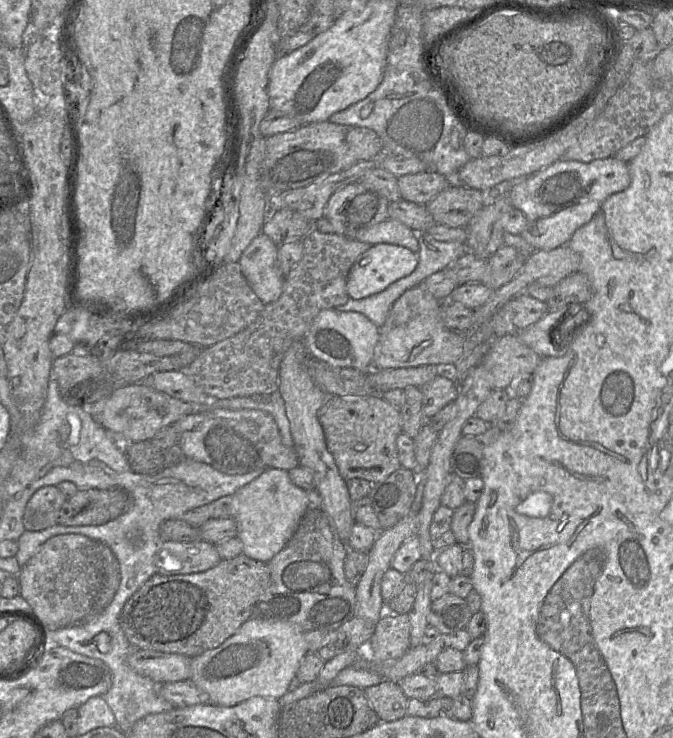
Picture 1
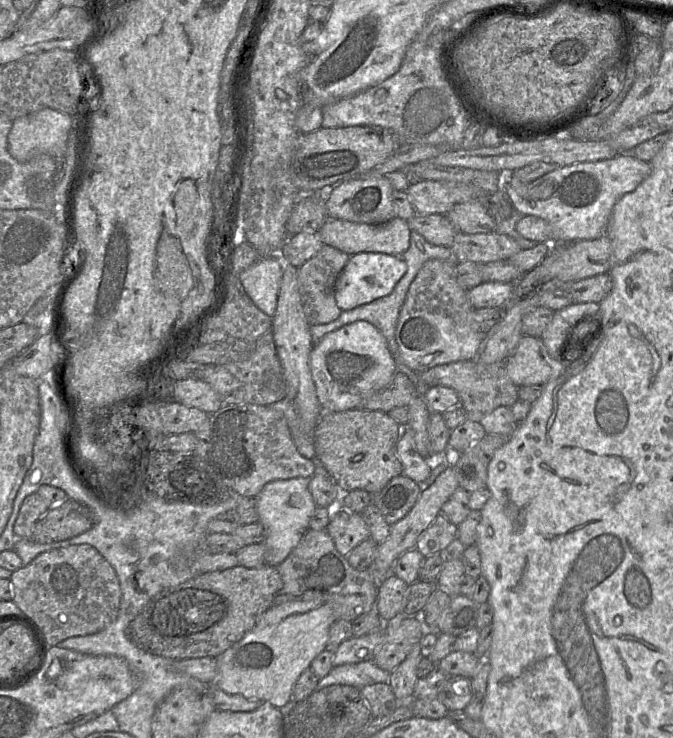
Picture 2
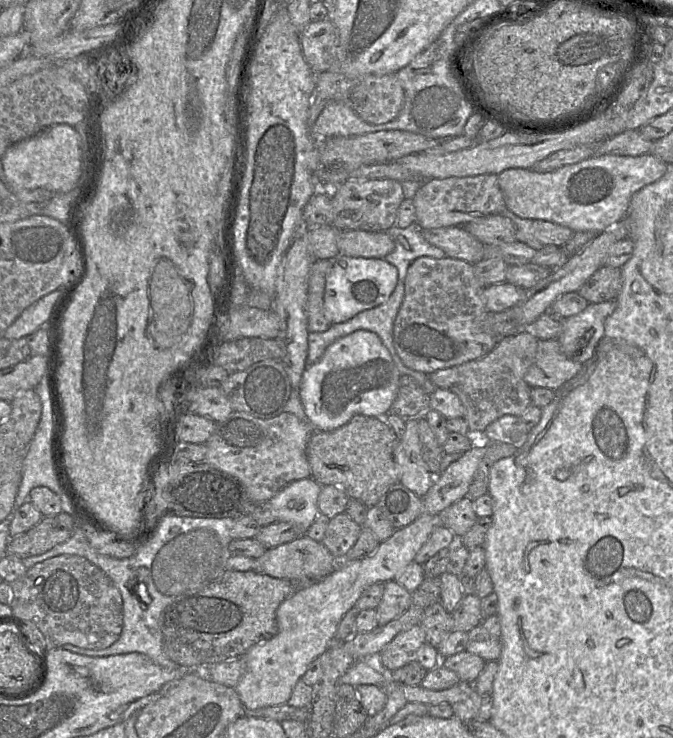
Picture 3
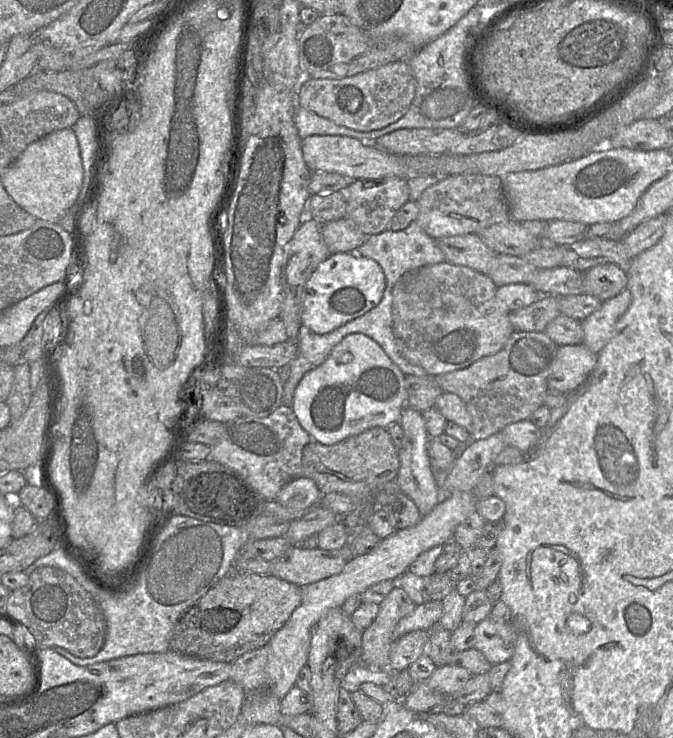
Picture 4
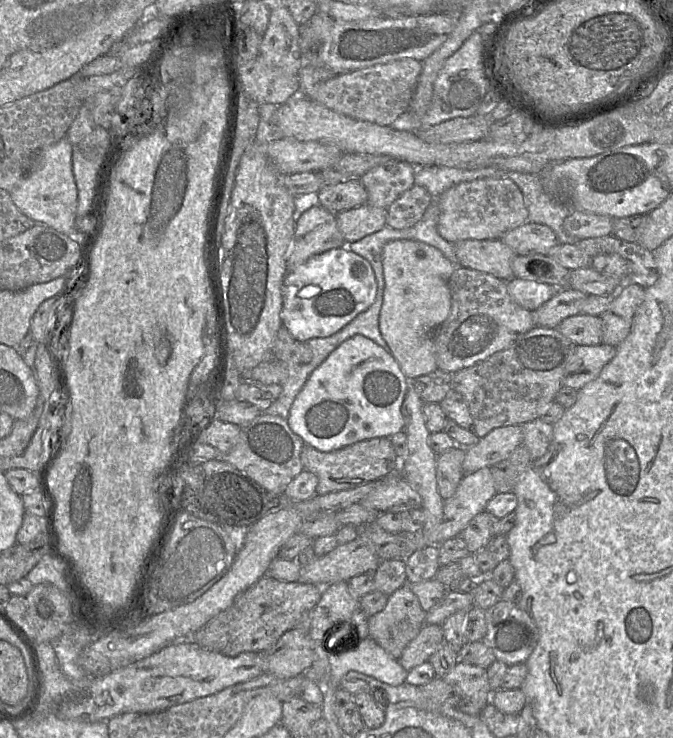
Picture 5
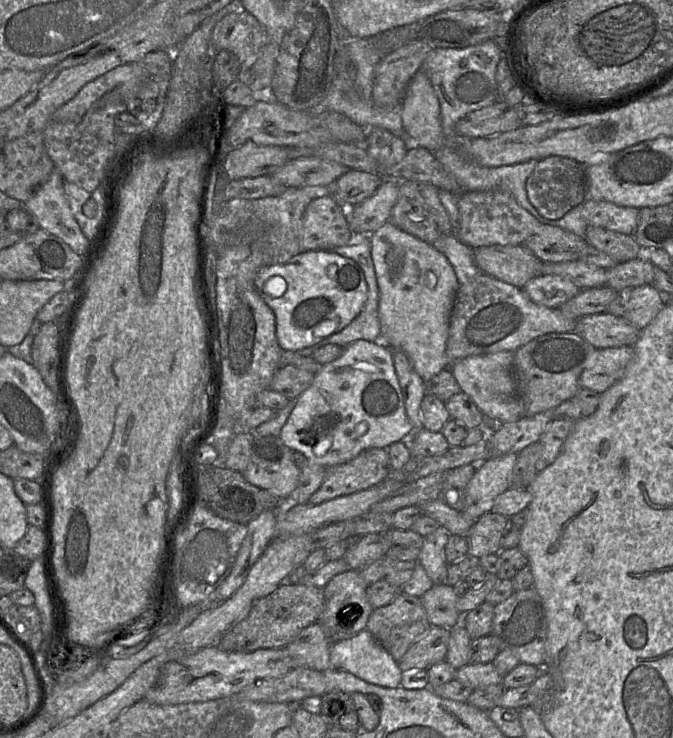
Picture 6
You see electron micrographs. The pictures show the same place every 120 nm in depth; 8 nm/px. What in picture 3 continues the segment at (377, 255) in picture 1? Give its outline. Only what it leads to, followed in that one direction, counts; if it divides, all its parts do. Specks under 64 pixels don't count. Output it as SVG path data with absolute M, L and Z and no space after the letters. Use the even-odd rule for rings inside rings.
M338 255L326 278L323 303L325 317L331 324L336 324L379 306L389 298L397 281L397 268L385 259Z

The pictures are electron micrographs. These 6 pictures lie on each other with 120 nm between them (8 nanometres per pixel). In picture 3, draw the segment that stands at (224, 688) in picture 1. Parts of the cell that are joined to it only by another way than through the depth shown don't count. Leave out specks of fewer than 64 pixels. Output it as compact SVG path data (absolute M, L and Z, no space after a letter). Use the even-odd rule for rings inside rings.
M422 514L409 525L395 529L392 536L379 543L377 550L371 556L352 562L346 562L345 559L338 560L338 568L323 581L303 589L296 589L286 598L276 612L277 633L271 638L253 645L243 656L245 672L235 686L243 709L256 710L286 704L293 688L307 671L309 665L335 641L339 623L344 615L355 606L361 594L375 583L395 580L414 561L416 554L433 530L441 524L441 515Z

